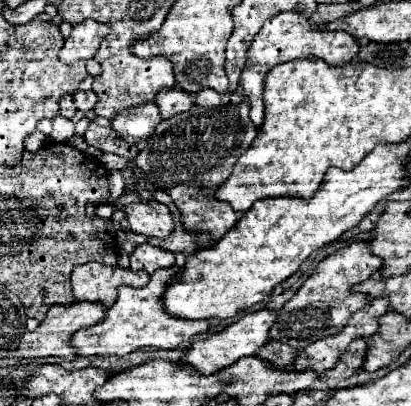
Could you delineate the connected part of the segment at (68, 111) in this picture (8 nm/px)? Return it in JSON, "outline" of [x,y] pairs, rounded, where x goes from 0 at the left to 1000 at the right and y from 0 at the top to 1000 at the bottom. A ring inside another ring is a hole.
{"outline":[[[156,229],[146,239],[146,283],[175,293],[175,283],[185,278],[185,264],[180,264],[180,239],[170,229]]]}

